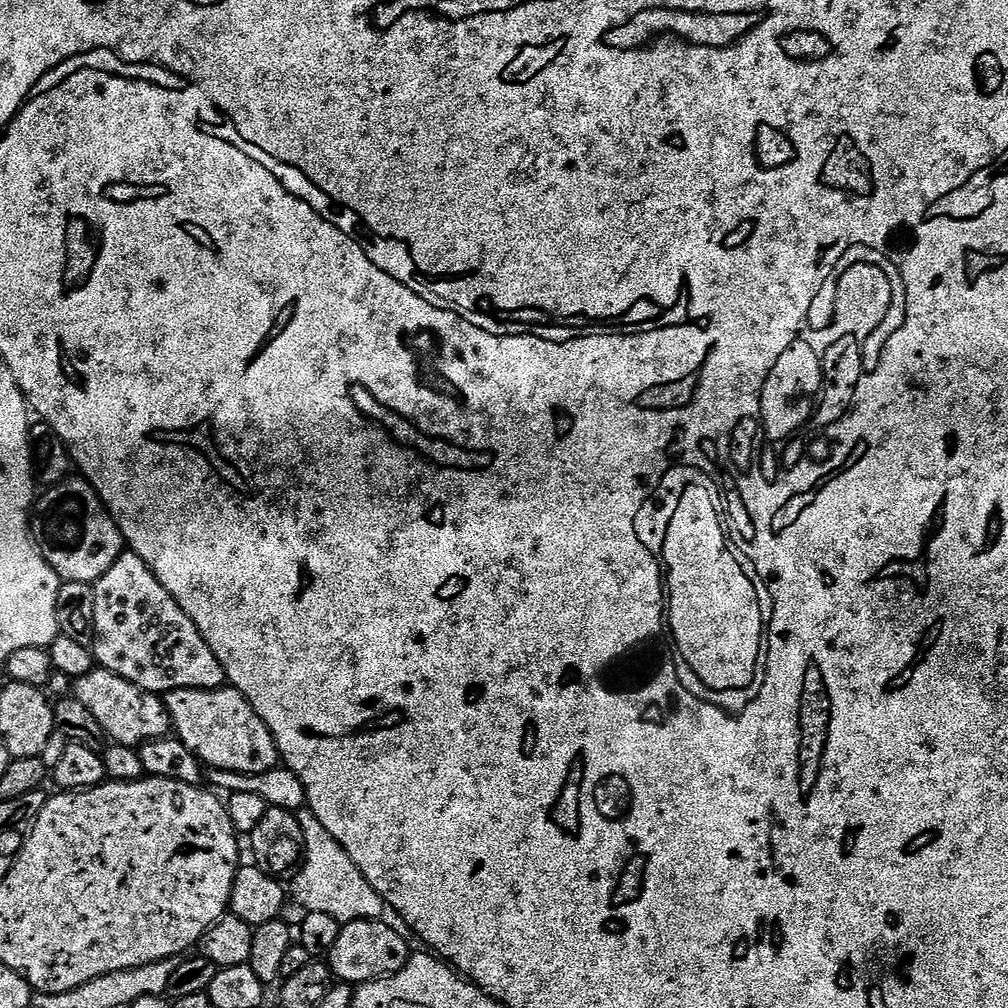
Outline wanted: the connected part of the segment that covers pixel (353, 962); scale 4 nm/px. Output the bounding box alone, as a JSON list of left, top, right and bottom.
[326,919,409,986]

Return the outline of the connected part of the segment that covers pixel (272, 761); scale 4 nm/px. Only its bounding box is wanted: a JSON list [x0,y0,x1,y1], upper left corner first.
[163,686,282,774]

